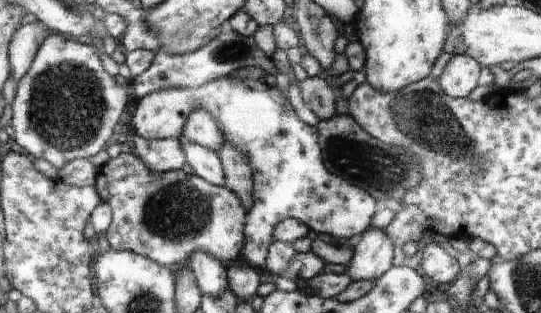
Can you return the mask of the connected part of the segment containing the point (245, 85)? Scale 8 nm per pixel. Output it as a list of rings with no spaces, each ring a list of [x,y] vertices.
[[[239,77],[218,78],[196,89],[164,88],[149,93],[137,100],[137,107],[131,113],[133,135],[144,139],[179,138],[186,129],[187,119],[200,109],[208,109],[212,117],[216,117],[218,127],[223,136],[236,147],[242,145],[248,155],[248,163],[253,173],[253,203],[247,215],[246,245],[244,261],[253,268],[262,270],[266,266],[267,251],[275,240],[275,227],[283,219],[294,218],[315,233],[328,233],[337,240],[346,241],[358,233],[370,229],[370,220],[376,212],[376,199],[363,188],[349,184],[339,175],[330,175],[324,169],[320,148],[318,147],[319,131],[316,126],[302,123],[292,111],[290,102],[278,86],[269,87],[264,81],[240,79]]]

